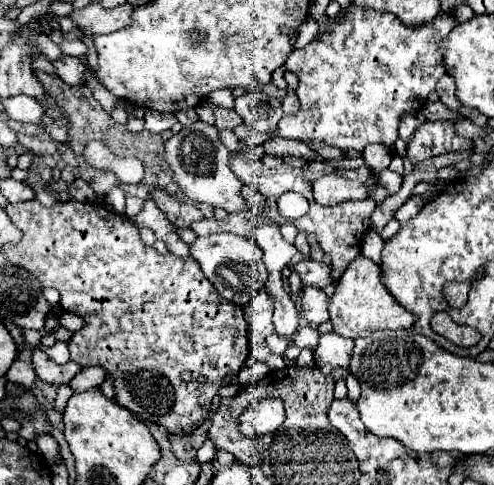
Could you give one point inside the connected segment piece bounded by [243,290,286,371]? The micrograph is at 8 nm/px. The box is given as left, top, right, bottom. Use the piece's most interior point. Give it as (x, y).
(258, 314)

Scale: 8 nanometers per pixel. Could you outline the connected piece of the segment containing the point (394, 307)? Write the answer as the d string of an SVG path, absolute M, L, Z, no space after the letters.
M363 254L345 268L343 276L335 284L335 292L329 298L329 314L333 330L345 338L367 336L375 330L411 328L415 324L415 316L407 314L407 310L403 310L387 290L383 290L383 284L379 282L379 264L371 262Z

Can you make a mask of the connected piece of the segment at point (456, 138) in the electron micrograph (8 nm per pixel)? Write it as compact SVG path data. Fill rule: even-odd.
M425 122L415 130L407 142L405 156L415 164L445 152L459 152L471 148L473 142L455 132L453 122Z

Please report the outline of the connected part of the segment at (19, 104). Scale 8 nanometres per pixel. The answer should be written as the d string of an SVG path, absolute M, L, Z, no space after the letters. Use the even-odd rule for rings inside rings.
M21 94L11 96L7 100L1 100L1 102L3 102L9 118L15 120L15 122L27 122L27 124L37 124L37 126L43 122L45 110L31 96Z

